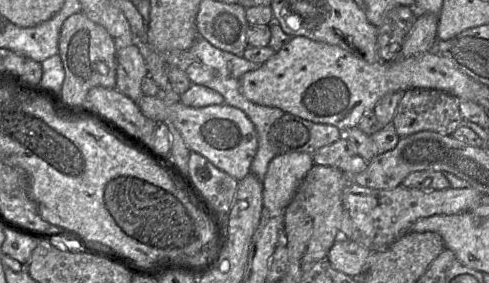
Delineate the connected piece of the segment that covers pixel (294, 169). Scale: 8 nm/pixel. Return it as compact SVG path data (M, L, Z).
M305 152L281 153L272 158L262 180L265 212L270 215L283 213L313 165L311 154Z

